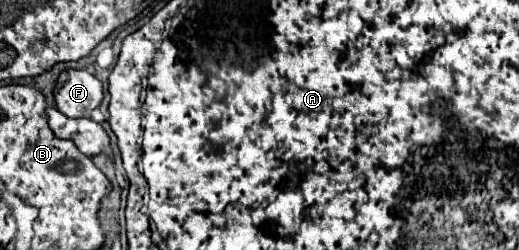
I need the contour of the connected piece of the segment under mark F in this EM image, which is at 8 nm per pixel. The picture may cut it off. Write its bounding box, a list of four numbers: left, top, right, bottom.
[53,69,103,117]

